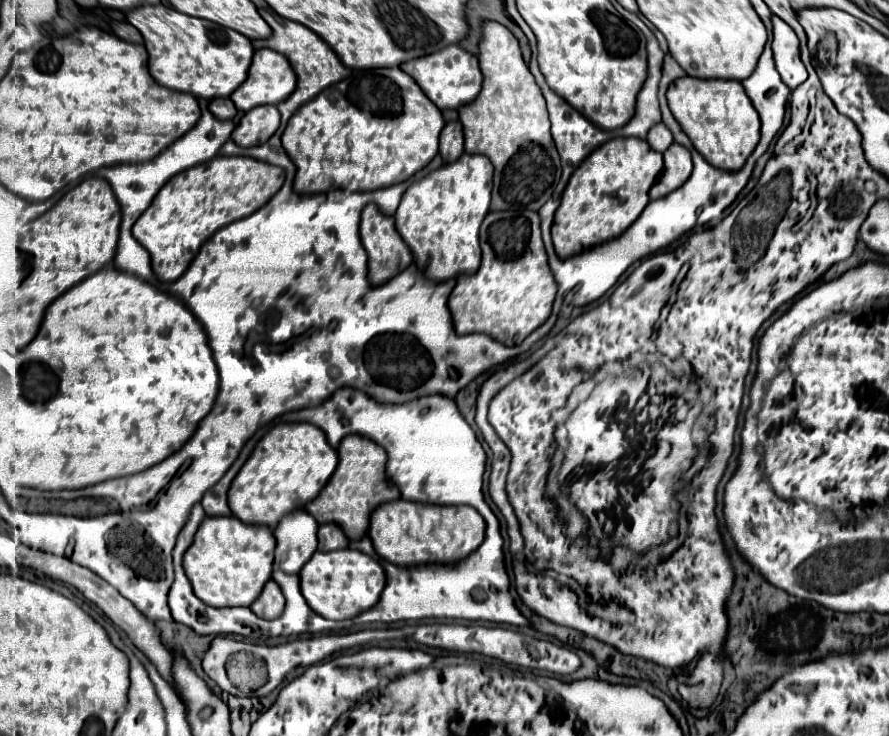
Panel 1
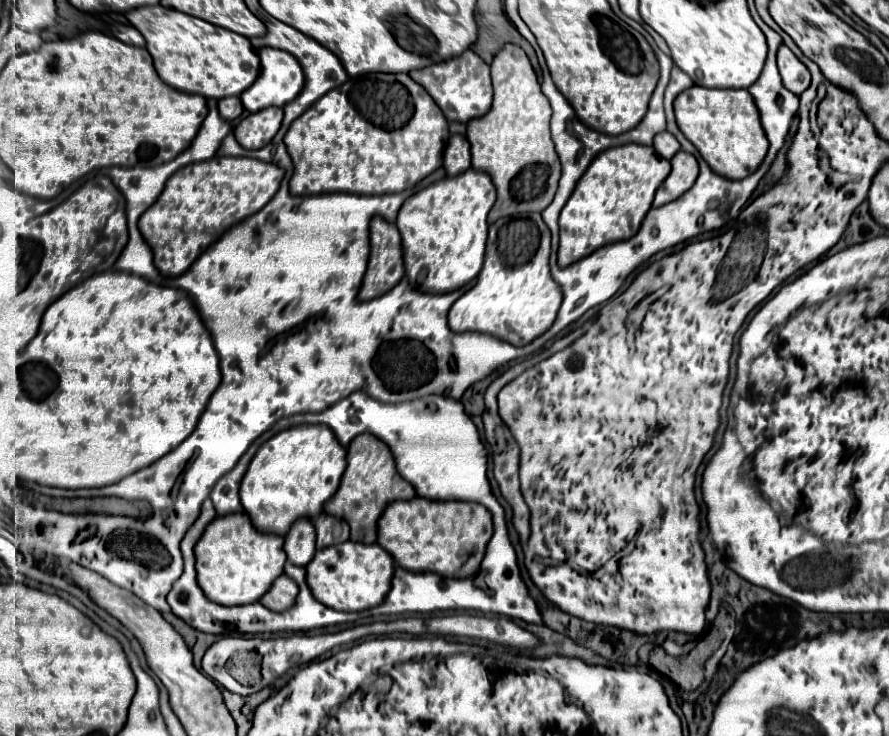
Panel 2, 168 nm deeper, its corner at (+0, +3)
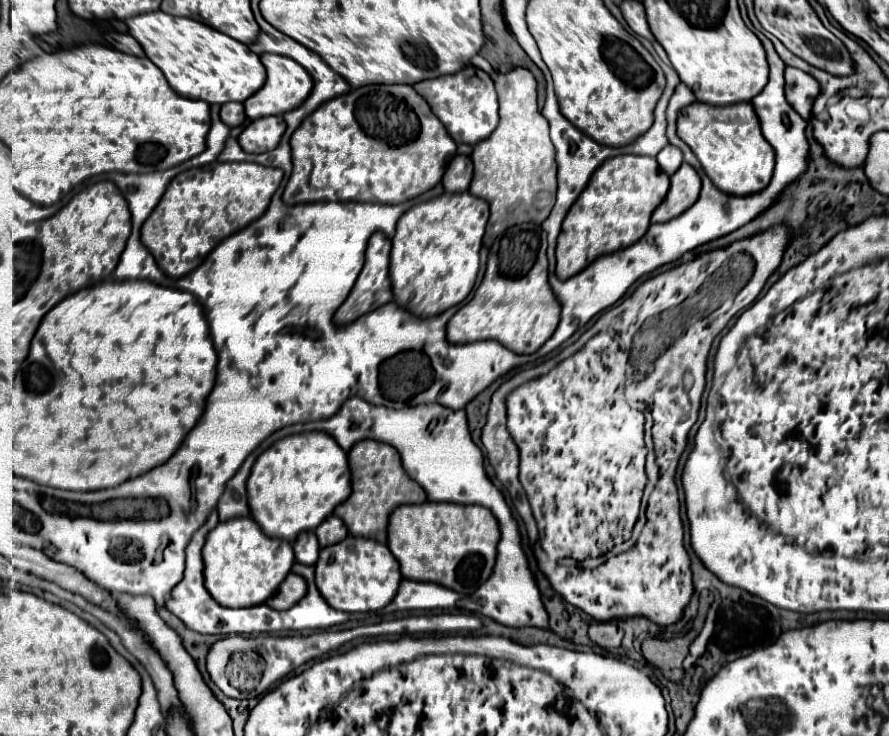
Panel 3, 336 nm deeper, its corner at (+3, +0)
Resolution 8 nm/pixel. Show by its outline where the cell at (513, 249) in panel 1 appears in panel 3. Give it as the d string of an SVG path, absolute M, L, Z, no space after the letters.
M532 223L510 227L494 241L488 257L486 275L472 301L446 327L448 341L462 345L494 339L518 355L532 355L552 337L560 321L560 303L548 285L546 233Z

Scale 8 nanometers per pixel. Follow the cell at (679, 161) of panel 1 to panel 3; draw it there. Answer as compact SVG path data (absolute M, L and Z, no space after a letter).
M682 163L682 167L670 177L668 197L652 213L652 223L666 223L682 215L698 201L698 195L700 195L700 177L688 163Z

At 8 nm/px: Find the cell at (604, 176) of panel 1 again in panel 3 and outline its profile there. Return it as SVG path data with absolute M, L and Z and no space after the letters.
M618 155L604 161L592 175L590 183L570 207L556 247L556 277L566 281L580 273L594 259L626 249L644 237L652 211L664 201L670 189L668 175L658 167L654 157Z

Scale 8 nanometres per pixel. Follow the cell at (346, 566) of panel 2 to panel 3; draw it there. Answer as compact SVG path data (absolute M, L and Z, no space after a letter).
M348 535L344 541L324 547L316 563L316 587L338 611L378 611L394 599L400 581L400 565L388 545L368 537Z

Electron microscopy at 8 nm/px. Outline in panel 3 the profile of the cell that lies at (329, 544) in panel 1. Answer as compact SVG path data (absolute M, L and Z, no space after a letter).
M336 515L326 517L324 523L316 529L316 537L318 537L318 541L320 541L322 547L336 545L336 541L342 541L346 535L348 535L348 529L340 521L340 517L336 517Z

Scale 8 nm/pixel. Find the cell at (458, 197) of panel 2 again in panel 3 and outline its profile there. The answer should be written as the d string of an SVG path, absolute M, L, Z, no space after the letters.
M448 193L408 209L392 239L390 281L394 303L414 317L434 317L462 303L478 275L478 253L488 221L488 203L464 193Z

